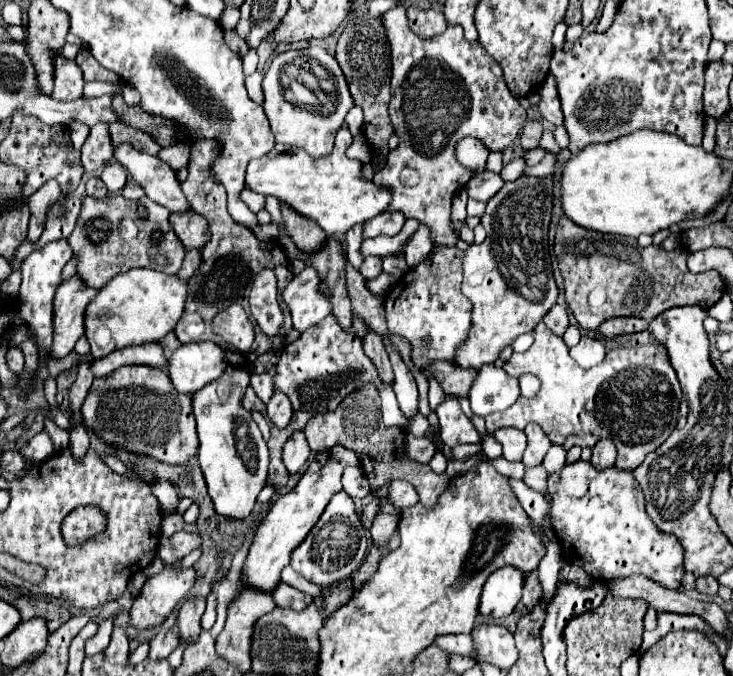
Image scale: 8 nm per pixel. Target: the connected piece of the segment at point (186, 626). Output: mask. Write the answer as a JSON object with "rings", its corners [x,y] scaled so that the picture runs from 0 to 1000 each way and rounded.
{"rings":[[[261,883],[250,892],[241,913],[241,933],[247,945],[266,948],[271,942],[271,930],[274,930],[271,919],[277,907],[280,907],[280,883]]]}

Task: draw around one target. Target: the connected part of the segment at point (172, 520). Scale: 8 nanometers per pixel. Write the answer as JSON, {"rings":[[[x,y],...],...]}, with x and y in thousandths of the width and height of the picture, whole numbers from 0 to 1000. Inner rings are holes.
{"rings":[[[231,762],[231,765],[222,765],[220,786],[221,791],[231,794],[243,786],[261,786],[261,788],[266,788],[269,780],[266,777],[255,777],[250,771],[248,762]]]}

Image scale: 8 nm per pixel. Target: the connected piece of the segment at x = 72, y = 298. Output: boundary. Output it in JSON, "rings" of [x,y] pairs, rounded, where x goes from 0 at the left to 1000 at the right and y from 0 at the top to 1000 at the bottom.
{"rings":[[[105,407],[80,422],[72,439],[72,531],[86,531],[100,519],[105,501],[113,496],[113,460],[130,433],[132,428],[113,425]]]}

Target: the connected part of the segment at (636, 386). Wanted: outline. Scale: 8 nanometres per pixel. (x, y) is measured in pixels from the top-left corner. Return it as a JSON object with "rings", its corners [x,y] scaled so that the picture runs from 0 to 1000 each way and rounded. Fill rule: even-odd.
{"rings":[[[735,478],[727,490],[730,504],[716,522],[700,522],[697,531],[689,537],[689,549],[700,558],[711,558],[716,552],[735,558],[738,572],[727,590],[708,587],[703,599],[697,599],[692,608],[683,611],[670,611],[662,617],[662,632],[664,641],[675,641],[678,635],[686,632],[703,632],[703,635],[716,635],[722,626],[733,626],[741,632],[746,646],[752,649],[754,658],[765,658],[771,667],[779,661],[809,661],[817,649],[834,649],[842,661],[842,682],[839,691],[844,697],[866,697],[883,670],[894,667],[921,635],[924,629],[924,608],[926,608],[926,593],[929,593],[929,572],[921,555],[921,546],[915,543],[910,531],[910,519],[905,510],[874,510],[874,513],[844,513],[828,519],[825,531],[820,540],[809,546],[795,546],[790,543],[779,525],[774,510],[768,507],[768,499],[752,496],[741,478]]]}

